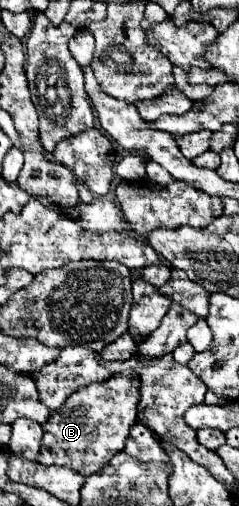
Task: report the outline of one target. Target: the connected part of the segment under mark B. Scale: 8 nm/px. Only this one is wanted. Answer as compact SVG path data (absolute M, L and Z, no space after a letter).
M125 370L103 384L91 384L71 394L63 408L59 408L61 412L55 412L55 416L43 424L39 462L45 466L67 466L77 470L81 476L101 470L115 454L125 448L129 430L137 422L139 390L137 374L133 370Z

